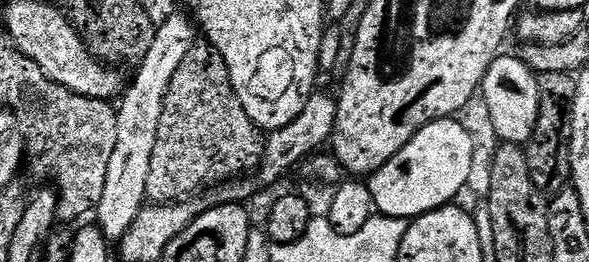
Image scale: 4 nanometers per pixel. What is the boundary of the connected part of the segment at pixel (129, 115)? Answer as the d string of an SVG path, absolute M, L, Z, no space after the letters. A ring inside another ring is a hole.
M170 16L155 27L152 46L148 46L148 54L137 65L134 81L131 84L129 81L120 97L116 108L116 150L112 150L112 158L108 161L108 178L96 209L97 227L101 228L107 241L121 240L136 214L147 203L148 166L152 166L152 149L156 147L156 134L160 130L160 114L164 114L164 98L172 74L176 74L180 62L184 62L184 54L188 54L196 42L192 20L191 24L186 16Z

